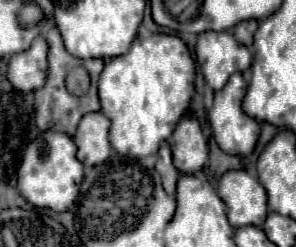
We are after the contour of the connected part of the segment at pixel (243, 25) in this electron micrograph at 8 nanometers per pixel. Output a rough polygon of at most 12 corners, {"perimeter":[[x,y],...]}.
{"perimeter":[[241,21],[231,29],[241,45],[253,45],[257,21]]}

